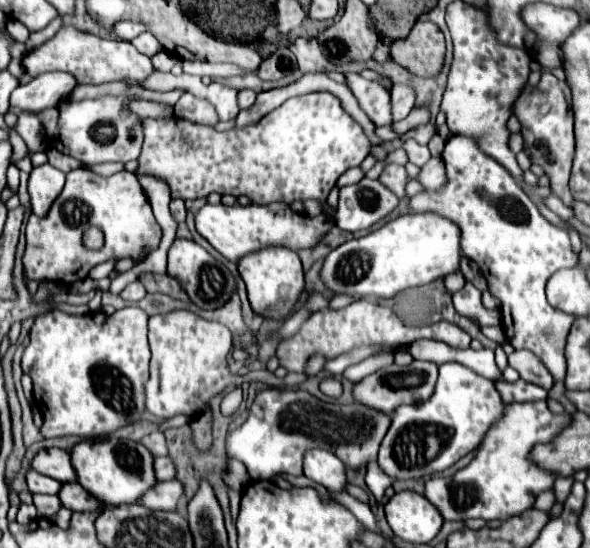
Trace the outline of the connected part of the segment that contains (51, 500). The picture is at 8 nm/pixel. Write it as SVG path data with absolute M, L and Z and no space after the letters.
M34 495L34 505L38 509L38 517L46 517L46 519L52 519L62 507L58 495Z

